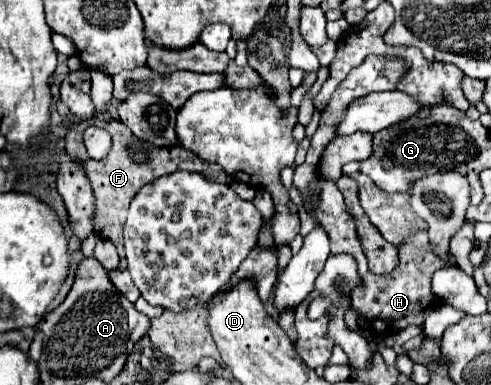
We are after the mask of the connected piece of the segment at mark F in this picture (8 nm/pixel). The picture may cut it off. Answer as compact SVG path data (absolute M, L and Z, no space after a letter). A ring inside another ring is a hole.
M92 116L92 118L88 118L86 122L80 122L80 120L70 120L68 124L70 124L70 126L68 126L68 134L66 134L66 154L70 154L72 158L80 160L80 164L84 166L84 172L86 172L86 176L88 176L88 180L90 180L90 186L92 186L94 198L96 198L94 218L92 218L92 224L94 224L94 234L98 234L100 238L110 240L110 242L118 248L120 258L124 258L122 228L124 228L124 222L126 222L128 206L130 206L132 198L136 196L136 192L138 192L144 184L148 184L148 182L152 182L152 180L156 180L156 178L164 176L164 174L172 174L172 172L176 172L176 170L188 170L188 172L206 174L206 176L210 176L214 182L222 182L222 184L230 184L230 182L232 182L232 178L230 178L230 176L228 176L222 168L218 168L218 166L214 166L214 164L208 164L208 162L202 162L198 156L190 154L190 152L188 152L186 148L182 148L182 146L170 146L170 150L158 150L158 148L154 148L154 146L146 146L146 160L144 160L144 162L136 162L136 160L134 160L134 156L132 156L132 150L134 150L134 148L142 148L142 140L134 138L134 134L130 132L130 128L128 128L128 126L124 126L122 122L118 122L118 120L110 118L110 116L108 116L108 118L104 118L104 116ZM88 126L106 128L106 130L110 132L110 136L112 136L112 150L110 150L110 154L108 154L104 160L92 160L92 158L88 158L88 152L86 152L84 142L82 142L82 134L84 134L84 130L86 130Z

